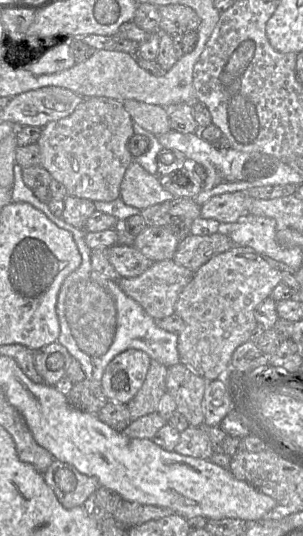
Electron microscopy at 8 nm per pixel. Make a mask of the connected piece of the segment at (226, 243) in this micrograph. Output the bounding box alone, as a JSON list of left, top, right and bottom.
[173,232,234,272]

